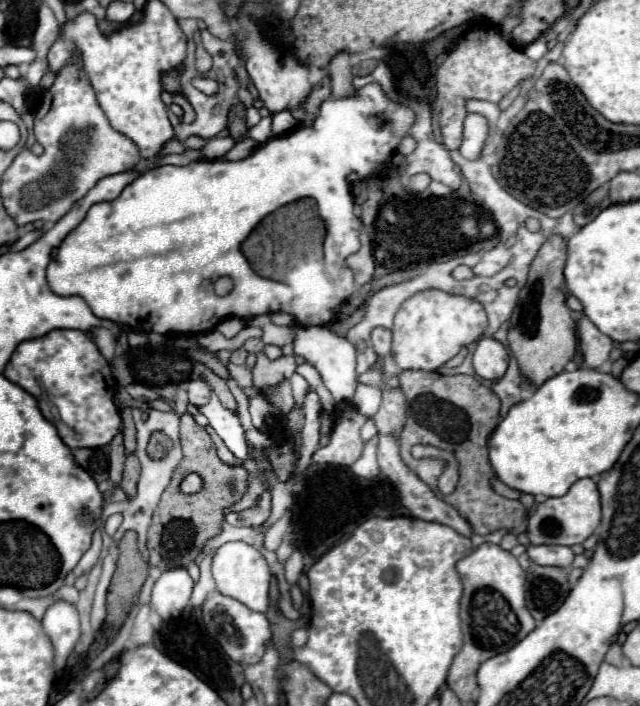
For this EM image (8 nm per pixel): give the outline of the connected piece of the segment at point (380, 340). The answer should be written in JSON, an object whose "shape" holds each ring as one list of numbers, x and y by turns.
{"shape":[[378,327,372,331,372,347,378,353,378,357,384,357,390,353,390,345,392,345,392,331]]}

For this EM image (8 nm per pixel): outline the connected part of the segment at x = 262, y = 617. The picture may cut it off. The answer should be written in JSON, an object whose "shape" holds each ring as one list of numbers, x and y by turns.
{"shape":[[212,595,204,607,204,623,206,623,206,629,216,637,216,641,222,645,224,653,236,661,236,663,242,663,242,665,250,665,250,663,258,663,266,645,270,643,272,635,270,635,270,623,266,619,266,613,260,613,260,611,250,611,248,607,244,607,240,601,232,599,232,597,226,597,226,595]]}

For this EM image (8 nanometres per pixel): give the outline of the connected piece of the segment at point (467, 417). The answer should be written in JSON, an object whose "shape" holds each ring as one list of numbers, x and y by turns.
{"shape":[[402,371,400,389,408,399,408,419,398,439,400,449,404,451,404,447,408,447,410,451,414,445,434,445,438,449,452,451,458,459,458,487,454,493,438,497,452,503,478,535,488,535,500,527,506,527,516,535,524,533,526,507,520,501,510,501,496,495,490,487,490,477,494,477,494,473,488,463,486,441,498,425,500,399,496,393,470,375,438,375,426,371]]}

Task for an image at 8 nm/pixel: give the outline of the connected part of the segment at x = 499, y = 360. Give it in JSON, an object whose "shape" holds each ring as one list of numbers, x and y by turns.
{"shape":[[482,337,472,355,472,363,482,379,494,381,500,379,508,369,508,351,494,337]]}

